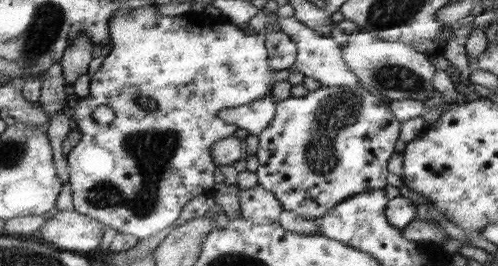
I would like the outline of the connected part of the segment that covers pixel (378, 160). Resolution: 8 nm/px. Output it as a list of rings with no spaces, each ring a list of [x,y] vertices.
[[[358,85],[357,87],[349,86],[335,86],[335,87],[320,87],[315,91],[309,91],[303,97],[288,97],[284,100],[278,100],[275,106],[275,117],[272,123],[264,130],[259,138],[259,147],[255,155],[258,157],[260,166],[257,168],[256,174],[258,176],[258,184],[269,190],[280,201],[283,210],[295,212],[298,216],[306,220],[316,220],[323,218],[329,210],[333,210],[338,204],[344,202],[351,196],[362,194],[363,192],[370,192],[383,189],[386,186],[386,164],[390,160],[390,156],[396,151],[396,140],[400,134],[400,120],[395,116],[395,113],[390,112],[388,104],[384,104],[382,99],[378,100],[376,96],[372,96],[366,87]]]

